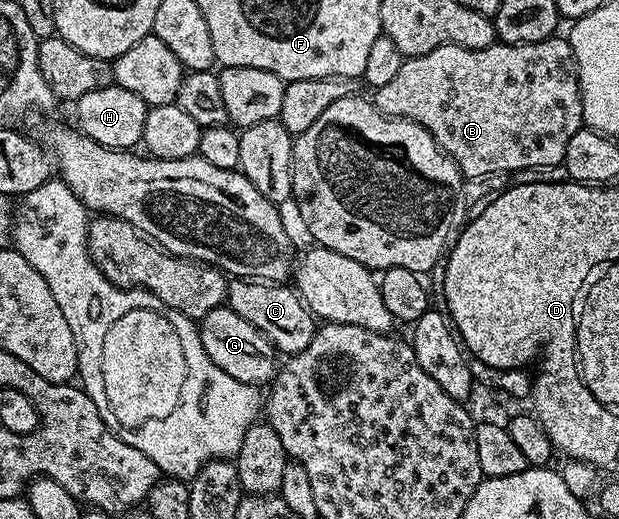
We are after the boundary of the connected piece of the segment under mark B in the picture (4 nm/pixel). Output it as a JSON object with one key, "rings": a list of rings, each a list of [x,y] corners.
{"rings":[[[553,36],[543,38],[541,42],[517,42],[515,44],[493,44],[486,48],[471,50],[461,46],[443,46],[434,48],[434,52],[426,52],[422,56],[405,58],[402,68],[398,68],[398,76],[394,76],[387,84],[375,87],[374,101],[376,106],[386,116],[391,118],[405,118],[411,122],[422,124],[430,136],[443,148],[445,154],[449,154],[454,164],[464,175],[465,179],[488,178],[491,174],[508,174],[511,170],[535,171],[538,166],[559,166],[566,156],[566,144],[584,126],[584,113],[582,112],[582,92],[580,81],[576,71],[576,57],[567,37]]]}

